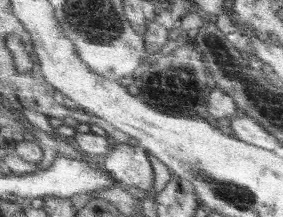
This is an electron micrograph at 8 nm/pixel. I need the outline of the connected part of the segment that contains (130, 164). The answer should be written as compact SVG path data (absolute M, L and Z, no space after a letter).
M112 141L111 152L106 154L101 167L118 183L150 191L154 170L146 149Z

